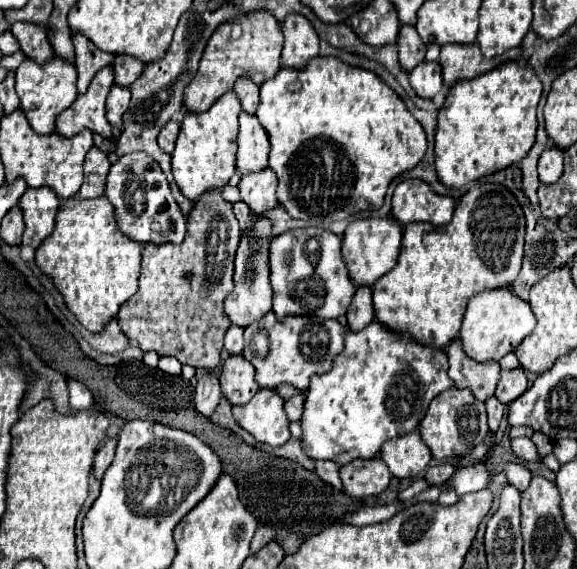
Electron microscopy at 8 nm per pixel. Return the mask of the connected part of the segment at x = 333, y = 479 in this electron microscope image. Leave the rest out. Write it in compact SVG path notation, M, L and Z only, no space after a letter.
M316 461L316 473L322 481L326 481L328 485L332 485L334 489L342 489L342 481L338 477L338 465L332 461Z

